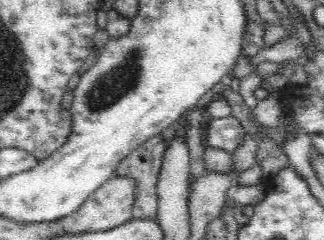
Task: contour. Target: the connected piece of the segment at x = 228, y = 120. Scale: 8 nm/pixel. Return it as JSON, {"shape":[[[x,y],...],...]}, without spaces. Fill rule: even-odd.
{"shape":[[[235,117],[211,118],[203,128],[204,144],[231,153],[243,142],[246,129]]]}

